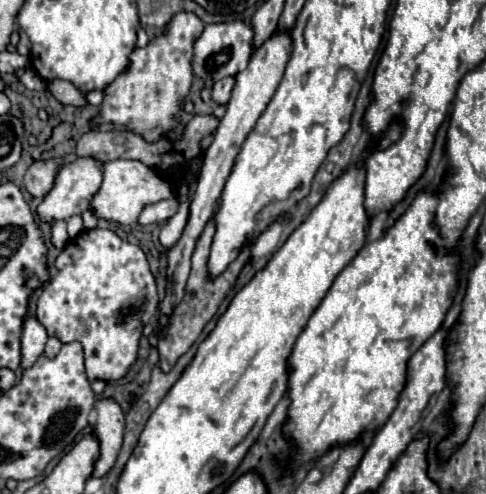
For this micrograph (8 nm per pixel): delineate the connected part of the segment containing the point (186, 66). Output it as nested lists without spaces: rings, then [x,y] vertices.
[[[178,12],[166,34],[148,42],[146,48],[136,48],[130,54],[130,66],[106,88],[102,112],[94,118],[94,124],[122,124],[150,142],[178,126],[176,116],[192,82],[192,44],[200,38],[200,32],[204,32],[204,22],[194,12]]]

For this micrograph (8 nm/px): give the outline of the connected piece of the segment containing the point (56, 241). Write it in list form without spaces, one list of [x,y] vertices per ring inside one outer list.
[[[56,220],[52,226],[52,244],[56,248],[64,248],[68,244],[68,230],[66,230],[66,222],[64,220]]]

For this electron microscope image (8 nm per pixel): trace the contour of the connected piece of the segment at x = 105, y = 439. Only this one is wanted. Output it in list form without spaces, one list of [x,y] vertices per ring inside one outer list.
[[[98,400],[96,410],[98,410],[98,420],[94,424],[94,434],[100,440],[100,458],[94,466],[92,476],[104,476],[116,462],[116,456],[122,446],[124,412],[114,400]]]

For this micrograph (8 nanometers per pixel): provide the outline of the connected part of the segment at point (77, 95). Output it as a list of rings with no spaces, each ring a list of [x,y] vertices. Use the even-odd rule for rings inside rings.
[[[52,80],[52,82],[48,82],[48,90],[52,92],[52,96],[58,100],[58,102],[62,102],[64,106],[78,106],[78,108],[82,108],[82,106],[86,106],[88,102],[86,102],[86,96],[74,86],[74,84],[68,84],[66,80]]]

